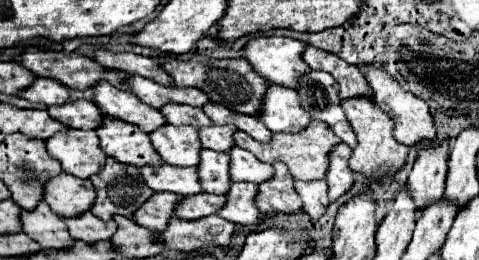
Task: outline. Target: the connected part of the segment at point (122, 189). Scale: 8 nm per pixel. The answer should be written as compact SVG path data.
M114 157L106 159L106 165L96 177L90 177L96 187L96 201L92 213L104 221L112 215L132 217L132 213L154 193L142 179L140 169L124 165Z

